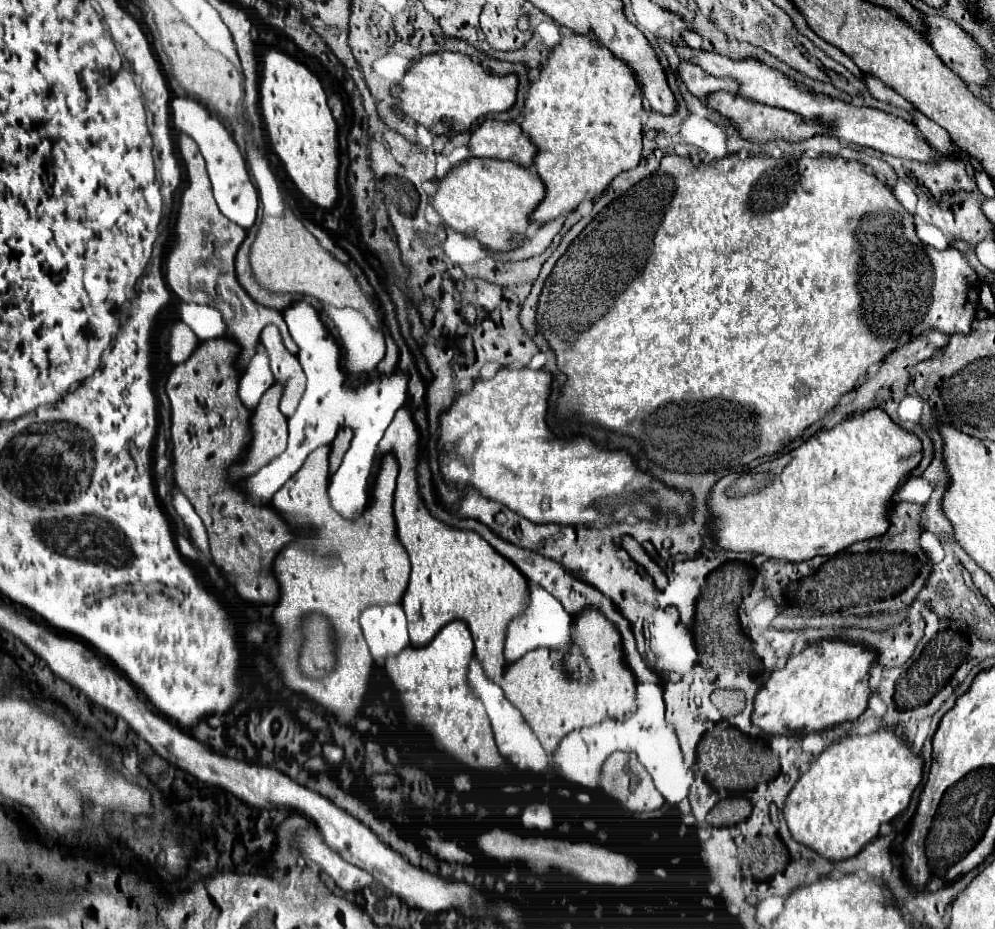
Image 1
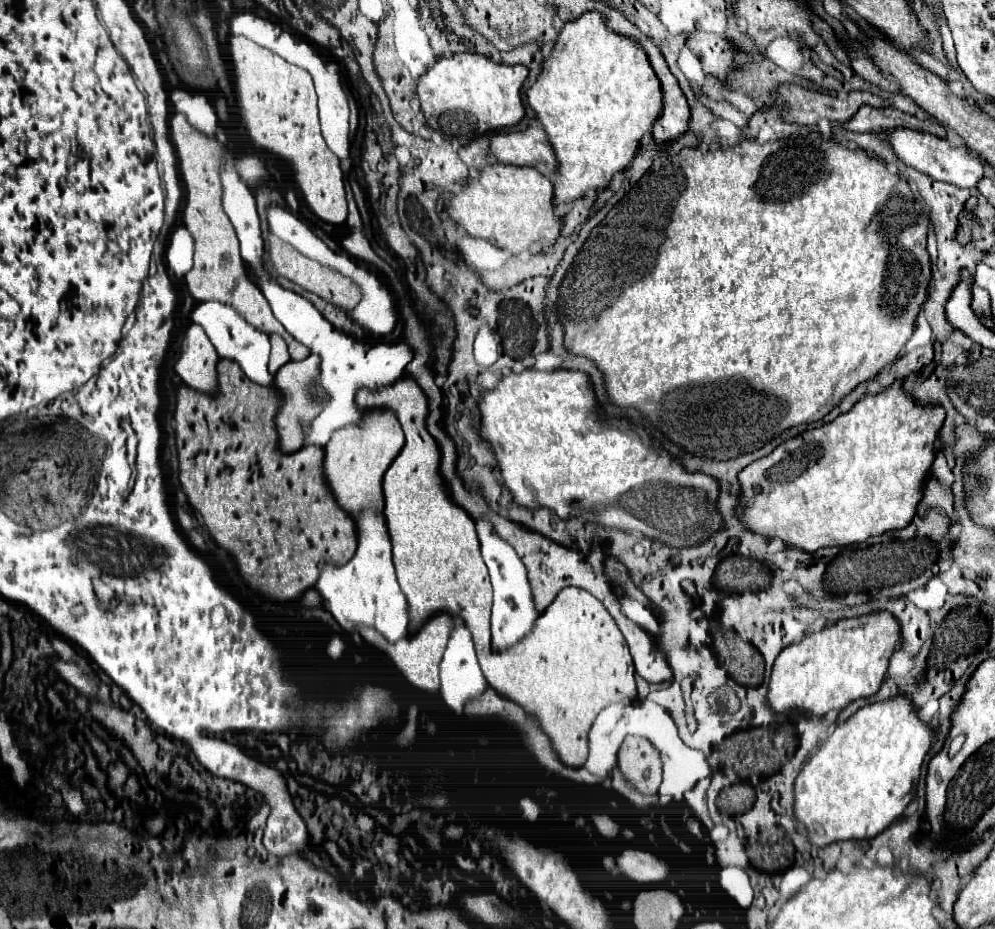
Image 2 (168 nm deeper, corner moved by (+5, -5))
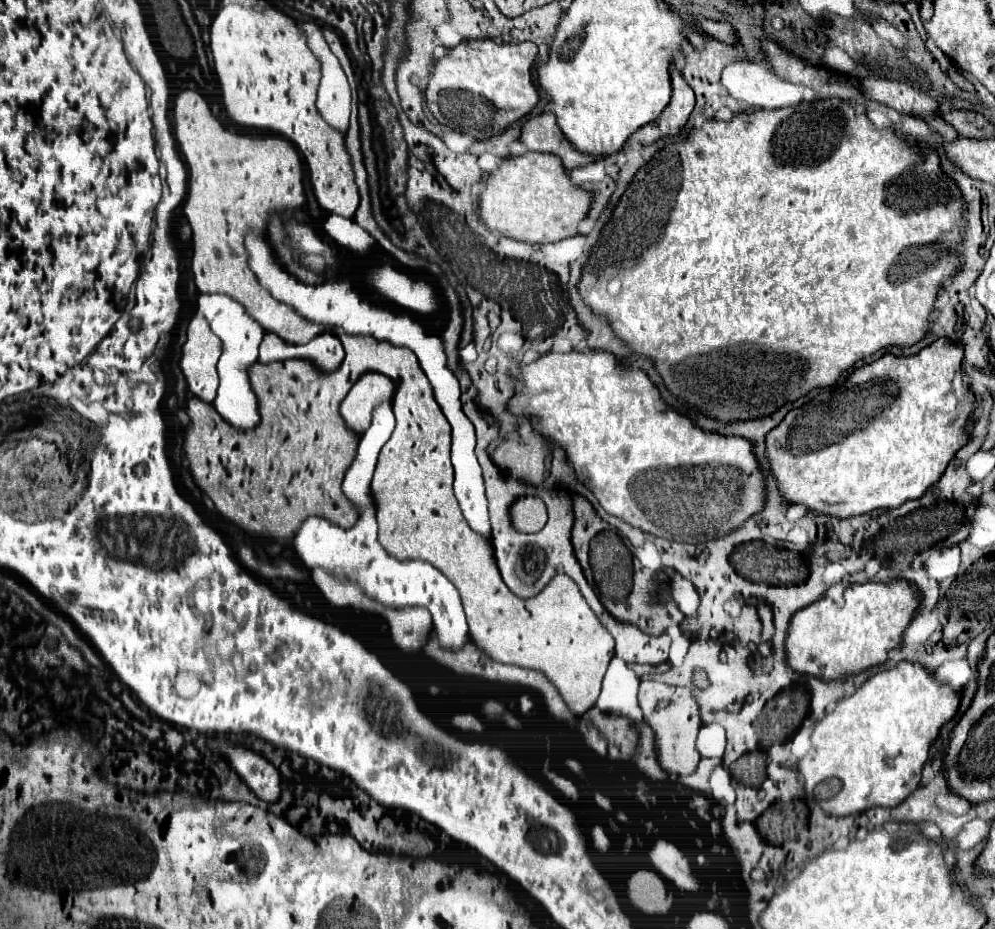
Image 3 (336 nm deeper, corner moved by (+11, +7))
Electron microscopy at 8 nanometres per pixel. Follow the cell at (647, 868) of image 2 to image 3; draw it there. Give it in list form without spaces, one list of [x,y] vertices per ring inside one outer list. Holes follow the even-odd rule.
[[[657,840],[649,848],[649,864],[657,870],[665,880],[673,882],[679,890],[697,892],[701,890],[699,880],[693,876],[689,860],[685,854],[667,840]]]

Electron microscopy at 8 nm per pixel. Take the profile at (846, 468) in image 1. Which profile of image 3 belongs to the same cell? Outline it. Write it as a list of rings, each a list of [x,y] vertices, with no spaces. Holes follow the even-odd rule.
[[[937,340],[931,346],[927,346],[921,352],[917,352],[915,356],[899,356],[899,358],[895,358],[895,356],[885,354],[883,358],[879,358],[879,360],[875,360],[875,362],[859,368],[859,370],[855,370],[849,376],[845,388],[837,388],[833,392],[831,390],[819,392],[805,406],[791,410],[783,418],[783,422],[777,428],[773,428],[767,434],[767,438],[765,438],[765,444],[767,444],[765,456],[767,456],[769,472],[773,474],[783,500],[789,506],[803,504],[811,514],[835,516],[839,520],[845,520],[845,518],[851,518],[851,516],[867,514],[867,512],[877,510],[877,508],[899,508],[907,500],[915,500],[915,498],[923,496],[925,490],[929,486],[933,486],[935,480],[939,480],[939,476],[947,468],[953,452],[959,450],[967,442],[967,426],[969,426],[969,404],[967,402],[969,402],[969,398],[967,398],[967,392],[965,392],[963,380],[961,380],[961,376],[963,376],[961,374],[961,360],[963,360],[963,350],[957,344],[949,342],[949,340]]]

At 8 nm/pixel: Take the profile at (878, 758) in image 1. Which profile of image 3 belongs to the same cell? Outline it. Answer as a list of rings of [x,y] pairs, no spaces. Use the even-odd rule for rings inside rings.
[[[901,662],[891,670],[871,676],[855,690],[855,694],[843,698],[835,706],[835,710],[813,728],[811,748],[805,758],[799,760],[799,774],[803,780],[805,796],[811,798],[819,782],[837,778],[841,782],[841,790],[833,798],[819,804],[831,816],[843,818],[851,814],[861,814],[875,806],[891,808],[901,804],[901,800],[905,800],[917,788],[923,762],[929,756],[929,746],[937,738],[939,728],[955,716],[957,706],[959,694],[953,692],[949,686],[935,682],[935,676],[919,664]]]

